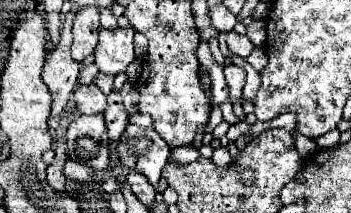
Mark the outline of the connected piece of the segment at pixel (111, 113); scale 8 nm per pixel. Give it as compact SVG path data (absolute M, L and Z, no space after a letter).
M111 91L107 95L107 109L105 109L105 123L107 123L107 131L109 131L109 139L117 141L119 135L125 131L127 123L129 123L129 113L125 111L123 103L121 103L121 95L119 91Z

